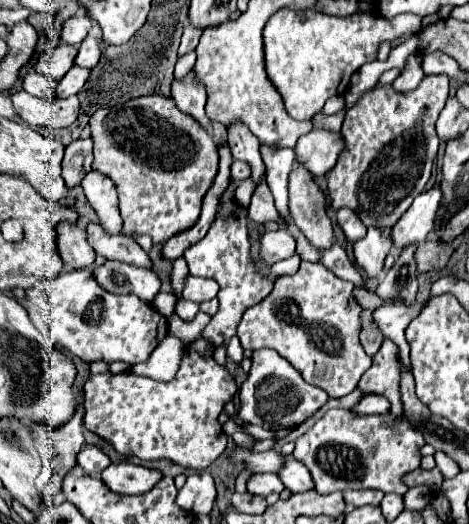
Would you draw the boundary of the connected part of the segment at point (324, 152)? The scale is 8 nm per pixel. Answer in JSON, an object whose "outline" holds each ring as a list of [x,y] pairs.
{"outline":[[[312,129],[308,135],[300,137],[296,145],[296,159],[304,167],[308,167],[314,175],[328,173],[342,153],[342,133],[330,129]]]}

